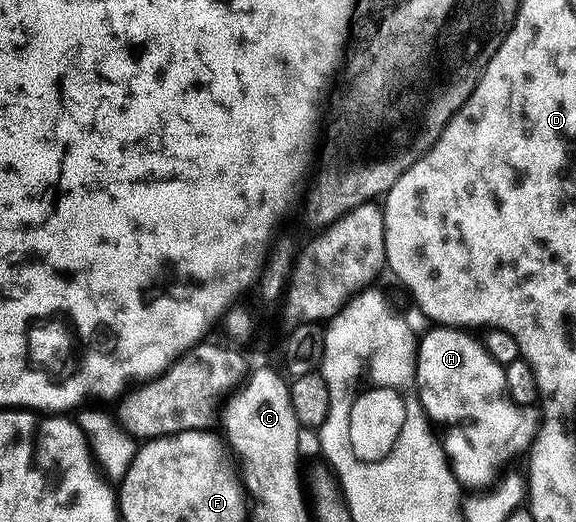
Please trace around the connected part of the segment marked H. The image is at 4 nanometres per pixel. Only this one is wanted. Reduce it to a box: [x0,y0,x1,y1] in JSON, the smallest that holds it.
[414,326,540,490]

